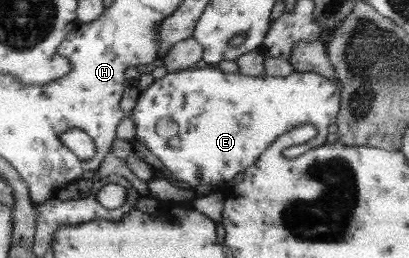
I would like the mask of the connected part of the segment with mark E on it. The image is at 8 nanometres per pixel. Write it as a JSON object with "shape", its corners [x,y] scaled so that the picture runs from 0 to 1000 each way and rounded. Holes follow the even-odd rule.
{"shape":[[[482,256],[477,264],[465,264],[457,271],[433,275],[433,279],[411,279],[403,298],[389,310],[377,310],[359,345],[340,357],[337,388],[330,415],[323,426],[323,465],[330,477],[330,547],[340,547],[359,578],[379,605],[384,605],[399,628],[399,640],[413,655],[413,663],[443,702],[452,702],[452,709],[462,709],[467,729],[482,729],[484,717],[528,717],[545,713],[548,721],[565,702],[579,678],[579,671],[589,671],[589,663],[599,663],[609,640],[619,640],[623,616],[638,605],[665,550],[672,550],[680,523],[692,523],[702,504],[711,504],[719,492],[741,481],[760,481],[768,484],[773,500],[773,523],[768,535],[751,543],[741,554],[731,554],[721,566],[711,566],[699,574],[692,585],[692,605],[699,612],[724,612],[736,601],[743,601],[756,578],[770,578],[770,570],[785,570],[787,558],[800,554],[800,492],[804,484],[822,477],[822,461],[831,426],[831,337],[819,337],[814,329],[814,314],[804,314],[804,306],[795,306],[795,298],[785,298],[785,291],[770,291],[770,283],[731,283],[719,275],[704,298],[658,298],[658,291],[648,291],[648,298],[616,298],[604,291],[592,291],[584,283],[545,283],[533,267],[531,256]],[[399,453],[408,453],[408,461],[418,461],[418,469],[428,469],[438,488],[438,504],[433,523],[423,523],[423,531],[403,535],[394,531],[384,519],[384,477],[389,477],[389,461],[399,461]]]}

